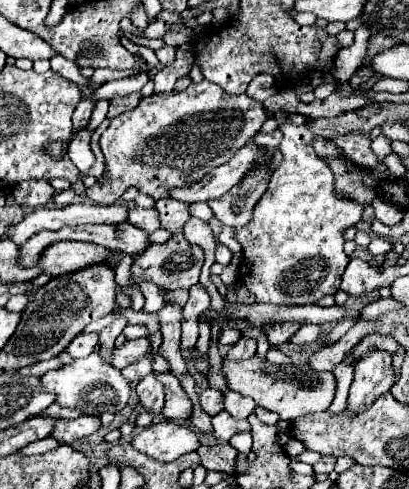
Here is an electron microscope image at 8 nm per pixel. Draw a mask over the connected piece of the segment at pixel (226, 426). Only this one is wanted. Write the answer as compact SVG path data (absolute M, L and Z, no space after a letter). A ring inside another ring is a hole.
M221 411L219 415L213 417L213 431L215 431L215 437L219 437L223 441L229 441L237 433L251 431L251 425L249 425L249 421L233 419L231 415L227 415L227 411Z

